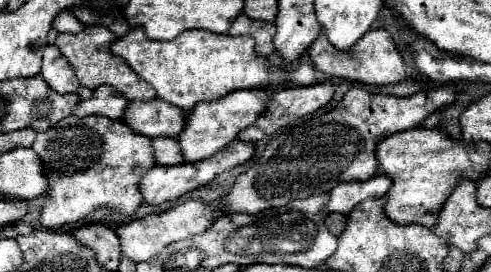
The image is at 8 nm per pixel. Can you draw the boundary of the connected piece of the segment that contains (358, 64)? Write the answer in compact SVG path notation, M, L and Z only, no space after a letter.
M372 29L368 31L362 41L358 41L358 47L354 47L354 51L342 55L342 51L334 51L334 47L330 47L330 41L326 39L326 35L322 33L312 47L308 49L310 59L316 63L316 67L330 75L330 77L342 77L354 83L366 83L366 85L392 85L392 83L400 83L406 77L404 71L404 59L392 39L392 35L386 29Z

